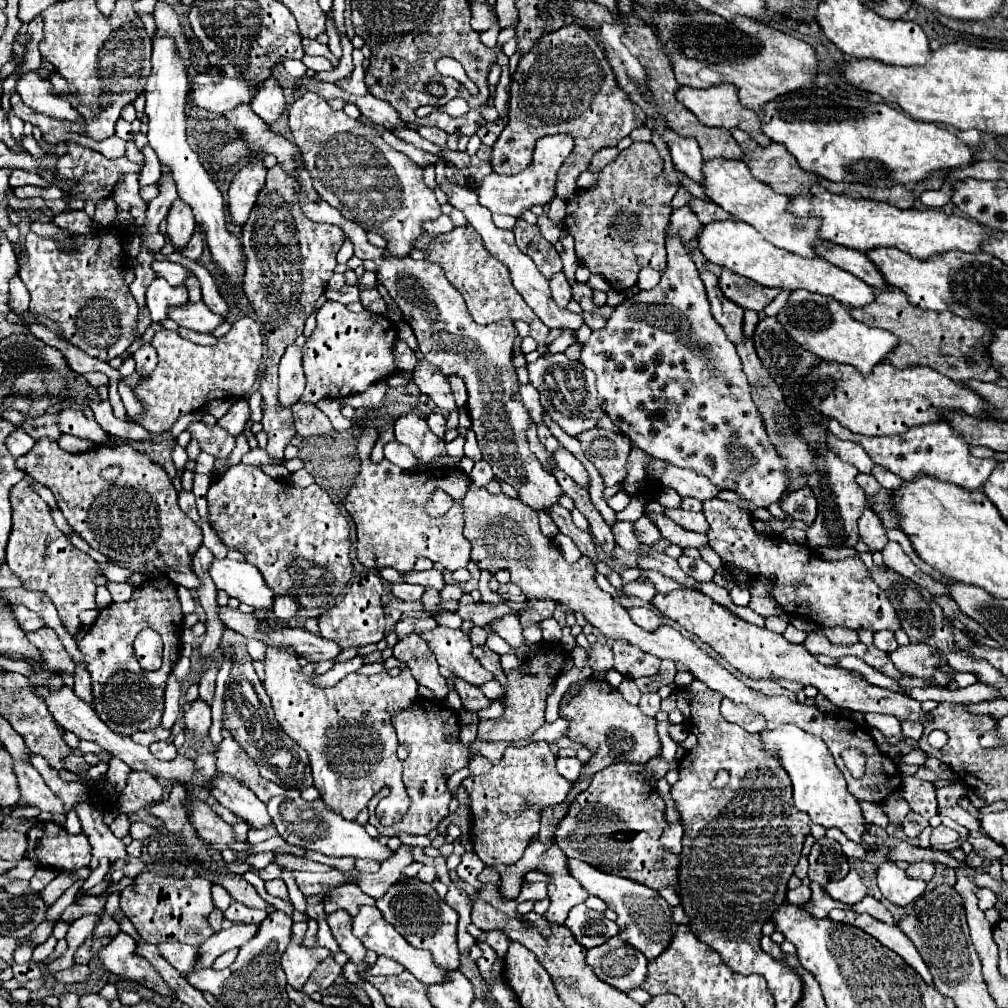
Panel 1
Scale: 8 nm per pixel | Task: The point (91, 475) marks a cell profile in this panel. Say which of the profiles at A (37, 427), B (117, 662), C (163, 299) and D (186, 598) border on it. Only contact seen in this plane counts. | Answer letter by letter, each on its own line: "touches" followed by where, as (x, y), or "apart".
A: touches (47, 437)
B: touches (171, 582)
C: apart
D: touches (186, 587)

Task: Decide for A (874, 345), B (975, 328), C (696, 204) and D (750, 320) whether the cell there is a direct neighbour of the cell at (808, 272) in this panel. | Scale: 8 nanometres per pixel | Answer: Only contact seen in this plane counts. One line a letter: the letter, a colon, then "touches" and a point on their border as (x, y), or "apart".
A: touches (822, 294)
B: touches (866, 303)
C: touches (716, 218)
D: apart

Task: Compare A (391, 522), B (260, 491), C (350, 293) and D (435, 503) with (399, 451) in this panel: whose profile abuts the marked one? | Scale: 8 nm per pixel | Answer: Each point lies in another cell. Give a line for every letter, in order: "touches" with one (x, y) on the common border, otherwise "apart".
A: touches (395, 464)
B: apart
C: apart
D: apart

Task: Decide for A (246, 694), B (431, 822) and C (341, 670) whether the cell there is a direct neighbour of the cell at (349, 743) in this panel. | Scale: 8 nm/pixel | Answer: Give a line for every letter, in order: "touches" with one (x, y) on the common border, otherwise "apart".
A: touches (286, 733)
B: touches (391, 720)
C: touches (332, 685)

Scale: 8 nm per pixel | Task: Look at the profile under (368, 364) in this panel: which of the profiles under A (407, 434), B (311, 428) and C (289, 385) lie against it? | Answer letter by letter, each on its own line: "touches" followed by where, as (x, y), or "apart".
A: apart
B: touches (307, 402)
C: touches (303, 373)

